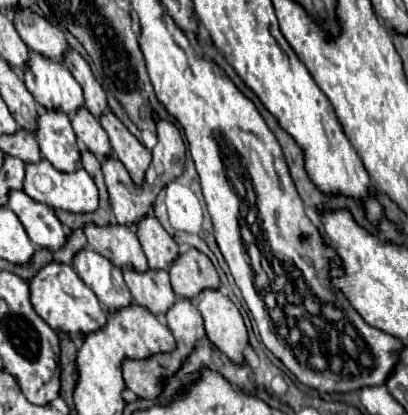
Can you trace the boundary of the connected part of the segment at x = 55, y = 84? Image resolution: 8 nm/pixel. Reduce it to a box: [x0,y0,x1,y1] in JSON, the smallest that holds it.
[25,52,85,116]

